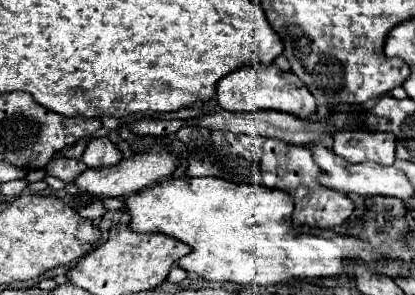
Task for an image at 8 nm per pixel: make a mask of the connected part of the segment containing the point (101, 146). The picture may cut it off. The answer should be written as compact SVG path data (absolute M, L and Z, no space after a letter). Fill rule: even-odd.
M95 138L85 148L81 160L89 168L109 168L109 166L115 166L121 158L123 158L123 154L109 138Z

